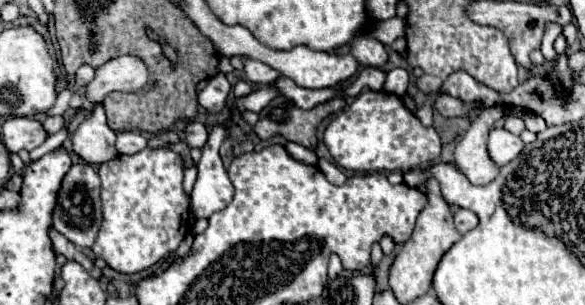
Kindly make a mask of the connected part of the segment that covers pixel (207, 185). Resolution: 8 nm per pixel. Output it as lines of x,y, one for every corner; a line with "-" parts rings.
216,124
202,148
198,162
198,180
192,190
192,212
196,218
210,218
214,212
224,210
234,196
234,186
222,166
218,148
226,136
226,126

